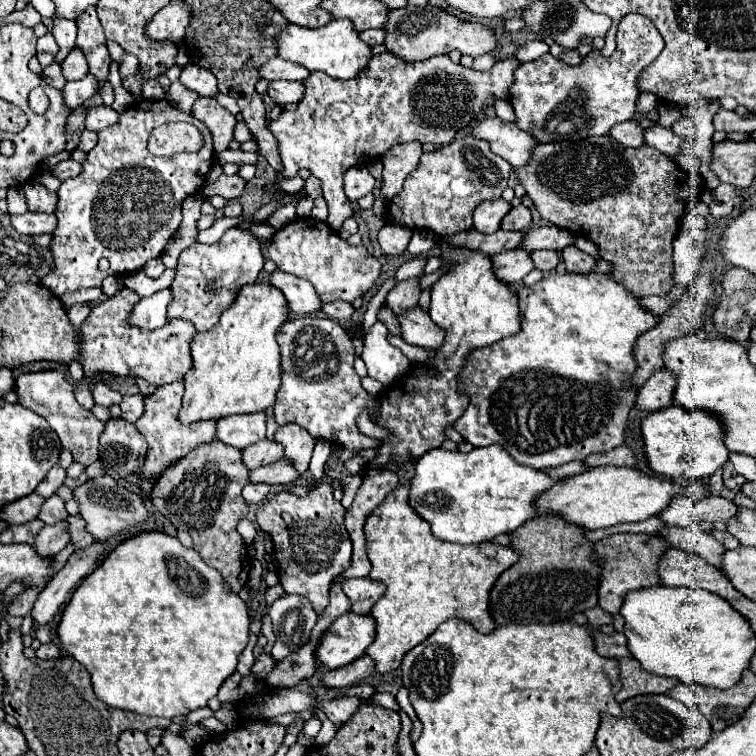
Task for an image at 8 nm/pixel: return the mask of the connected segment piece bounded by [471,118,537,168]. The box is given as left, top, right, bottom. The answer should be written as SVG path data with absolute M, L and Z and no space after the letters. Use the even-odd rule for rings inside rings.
M481 118L471 136L489 142L491 152L497 152L515 168L527 164L529 152L537 146L533 136L521 132L515 122L503 122L501 118Z

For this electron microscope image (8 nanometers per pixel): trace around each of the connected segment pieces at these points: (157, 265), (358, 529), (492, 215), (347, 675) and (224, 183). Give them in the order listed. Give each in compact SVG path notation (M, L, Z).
M159 258L157 260L149 260L149 264L145 264L145 268L143 268L143 272L149 278L159 278L163 274L163 270L165 270L165 266L163 266L163 262Z
M367 470L363 482L355 494L353 506L347 512L345 526L353 544L353 562L343 572L343 578L367 576L371 572L371 564L365 556L365 534L363 524L365 518L385 500L385 496L397 486L397 474L389 470Z
M503 198L481 202L473 210L473 228L481 234L493 234L499 230L503 216L511 210L511 204Z
M361 656L361 658L353 660L347 666L329 670L327 674L321 676L321 682L327 688L347 688L347 686L359 684L361 680L369 678L373 674L373 670L375 670L375 664L371 662L371 658L369 656Z
M221 174L217 182L207 182L201 186L203 196L223 196L225 200L235 200L245 188L245 180L239 178L237 174L225 176Z

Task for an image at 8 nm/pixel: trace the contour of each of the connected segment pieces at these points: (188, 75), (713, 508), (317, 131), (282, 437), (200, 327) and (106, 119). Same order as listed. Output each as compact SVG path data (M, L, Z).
M187 64L181 74L179 74L179 82L185 84L187 88L195 90L199 96L213 96L217 92L217 78L213 74L209 74L207 68L195 66L195 64Z
M675 496L669 506L659 512L659 520L665 526L691 526L699 522L723 522L737 514L737 504L727 498L707 496L701 500L693 500L689 496Z
M385 52L373 56L369 66L351 80L333 80L321 72L313 72L303 82L305 94L297 110L281 112L277 120L269 122L269 130L279 144L283 166L281 176L293 178L301 168L311 170L311 174L321 180L323 198L329 206L327 224L339 232L343 222L353 216L349 200L343 192L343 174L353 164L365 164L365 158L379 158L395 144L403 142L421 142L433 146L445 146L453 142L457 130L461 130L471 120L477 120L485 106L499 98L509 98L509 84L513 84L513 68L517 66L519 62L515 58L505 58L487 72L475 72L471 68L463 68L461 64L453 64L449 56L435 56L435 60L425 60L421 64L405 64L403 60L397 60L393 54Z
M285 424L279 426L275 432L275 442L283 446L283 458L293 464L299 476L305 476L311 460L311 452L315 448L315 442L311 440L309 432L301 432L297 424Z
M227 230L223 238L211 246L193 244L181 252L177 274L171 284L173 300L167 306L169 320L181 318L189 320L197 332L211 330L223 310L227 310L237 298L245 284L253 284L263 270L265 258L261 256L261 246L249 230Z
M93 106L93 108L87 110L85 128L87 128L87 130L93 130L93 132L99 132L101 128L109 128L109 126L117 124L117 120L119 120L119 114L117 114L113 108Z

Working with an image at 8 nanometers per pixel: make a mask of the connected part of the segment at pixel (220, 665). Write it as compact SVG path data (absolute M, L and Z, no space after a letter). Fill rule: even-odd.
M141 532L137 536L131 536L117 544L105 558L103 562L89 574L85 580L79 584L79 588L73 592L69 604L63 608L61 620L57 624L57 638L63 646L63 650L73 656L77 662L81 662L87 672L91 674L91 684L99 700L103 700L109 706L115 708L125 708L131 712L141 712L145 716L161 716L173 720L179 714L189 714L191 710L207 706L207 700L217 696L219 686L227 676L231 676L237 668L237 658L245 650L249 642L249 608L237 594L229 590L225 580L217 570L207 566L201 556L193 548L185 548L177 538L163 534L163 532Z

